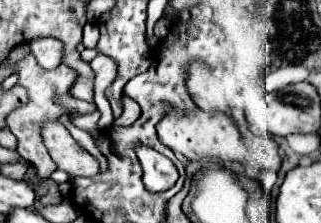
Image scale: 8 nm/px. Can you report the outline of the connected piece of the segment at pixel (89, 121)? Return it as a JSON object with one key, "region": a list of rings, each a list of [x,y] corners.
{"region":[[[95,109],[95,113],[85,113],[85,115],[79,115],[77,117],[77,127],[83,129],[83,131],[93,131],[97,129],[97,121],[99,121],[99,111]]]}

